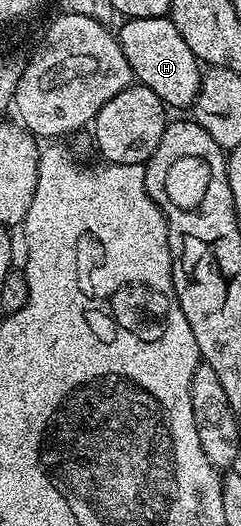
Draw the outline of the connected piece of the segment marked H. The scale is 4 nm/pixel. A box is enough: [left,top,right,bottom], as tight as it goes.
[116,17,204,108]

